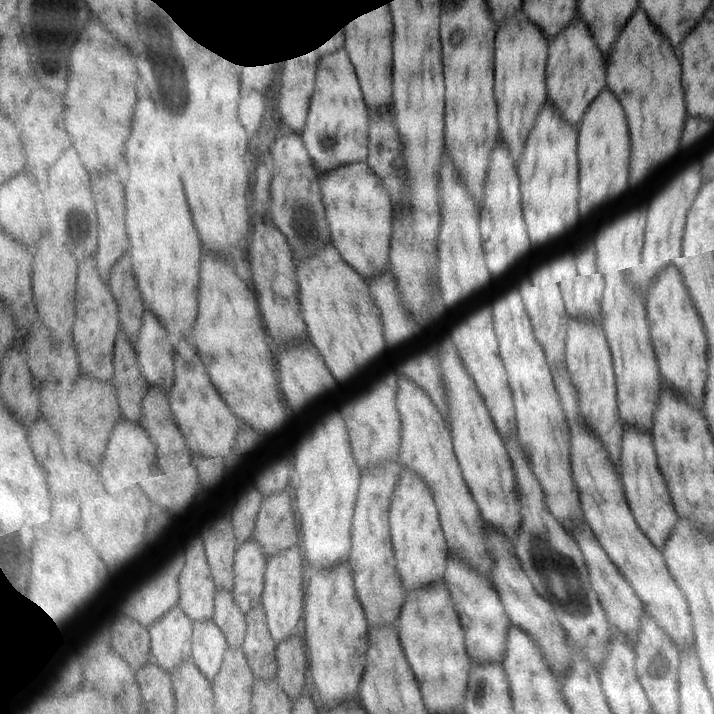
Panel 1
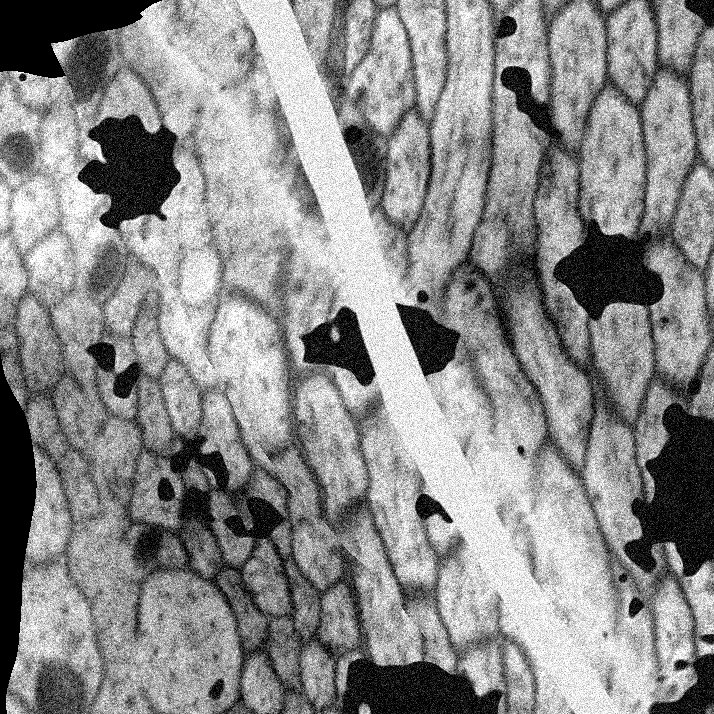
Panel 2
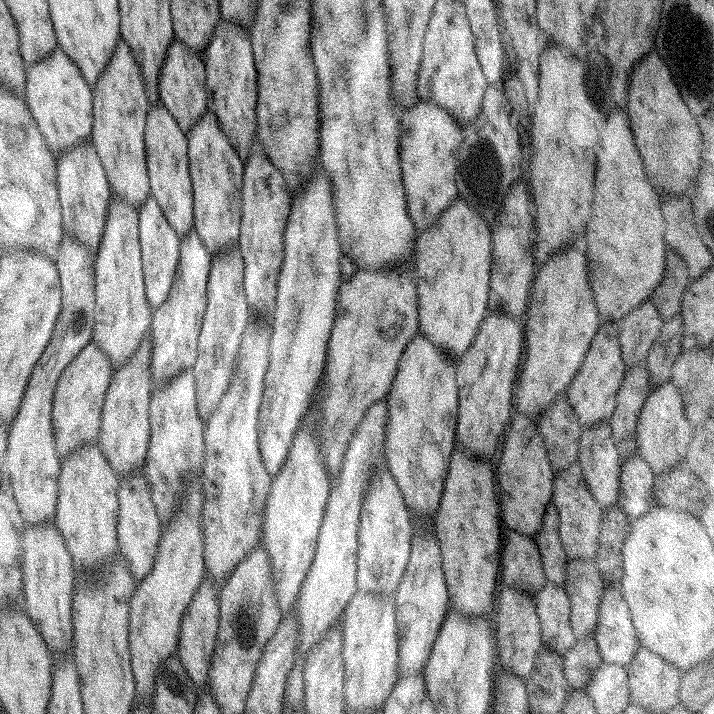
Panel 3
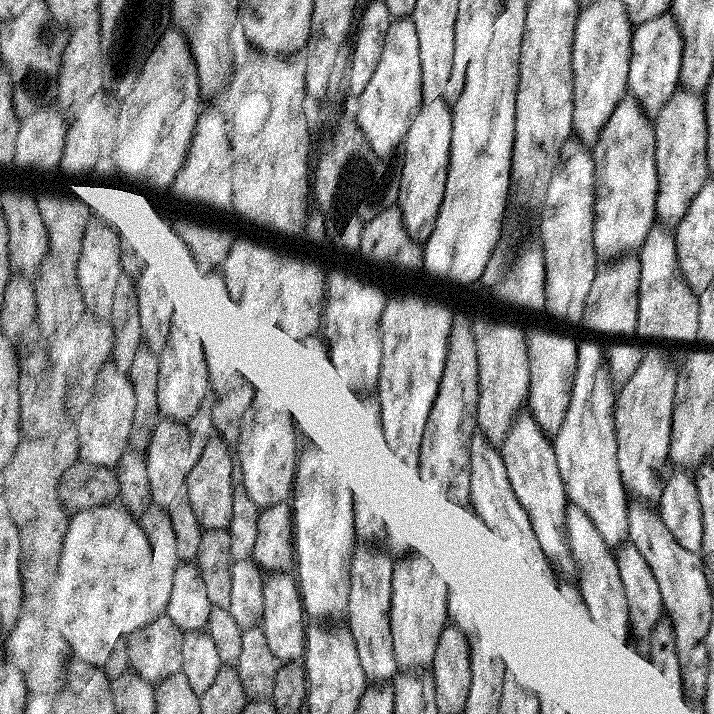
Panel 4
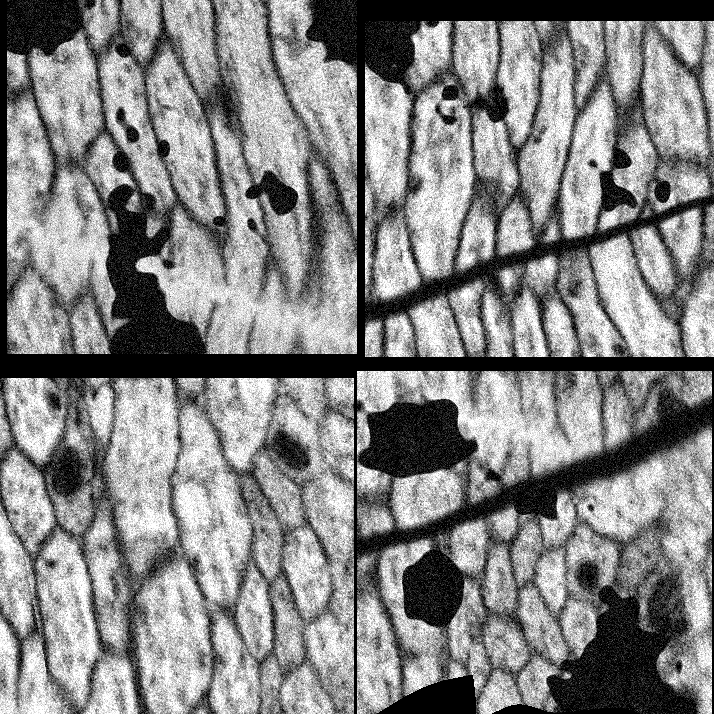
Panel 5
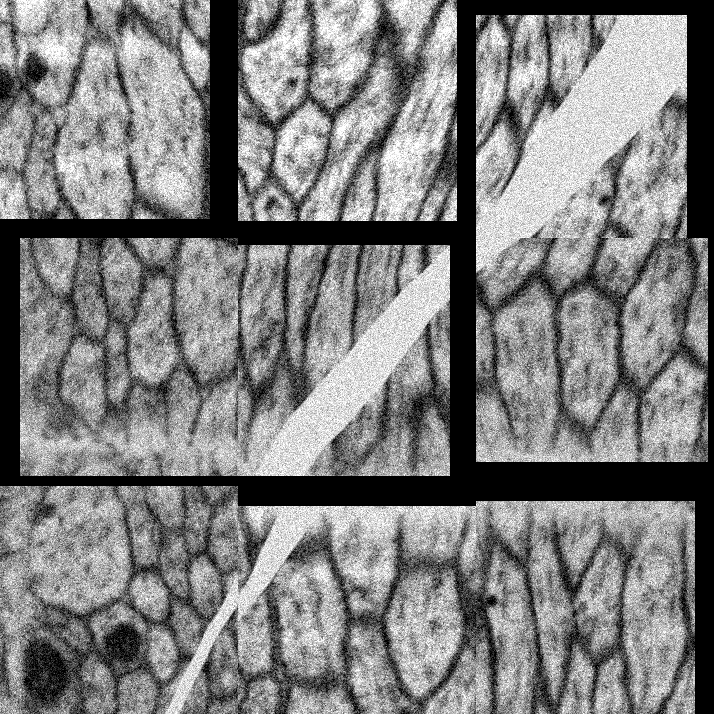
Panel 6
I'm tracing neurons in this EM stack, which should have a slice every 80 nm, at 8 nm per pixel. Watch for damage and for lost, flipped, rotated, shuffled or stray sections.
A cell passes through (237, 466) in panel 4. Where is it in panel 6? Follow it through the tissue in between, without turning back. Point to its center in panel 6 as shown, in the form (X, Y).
(200, 513)

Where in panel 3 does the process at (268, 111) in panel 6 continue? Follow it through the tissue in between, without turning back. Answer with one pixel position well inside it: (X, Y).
(451, 76)

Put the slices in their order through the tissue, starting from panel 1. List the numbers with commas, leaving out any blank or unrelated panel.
1, 3, 4, 2, 5, 6

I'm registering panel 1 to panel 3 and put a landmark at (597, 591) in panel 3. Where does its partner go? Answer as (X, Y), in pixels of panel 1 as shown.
(208, 556)

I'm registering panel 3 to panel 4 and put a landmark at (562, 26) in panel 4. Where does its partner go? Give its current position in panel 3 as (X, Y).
(272, 67)

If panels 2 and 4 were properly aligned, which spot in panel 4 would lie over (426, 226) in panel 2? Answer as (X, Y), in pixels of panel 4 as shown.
(437, 251)

